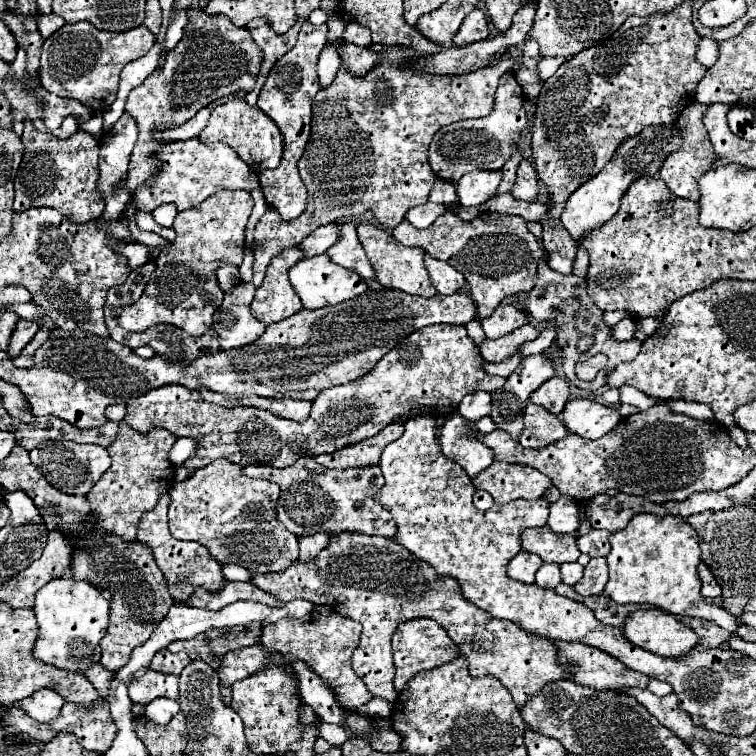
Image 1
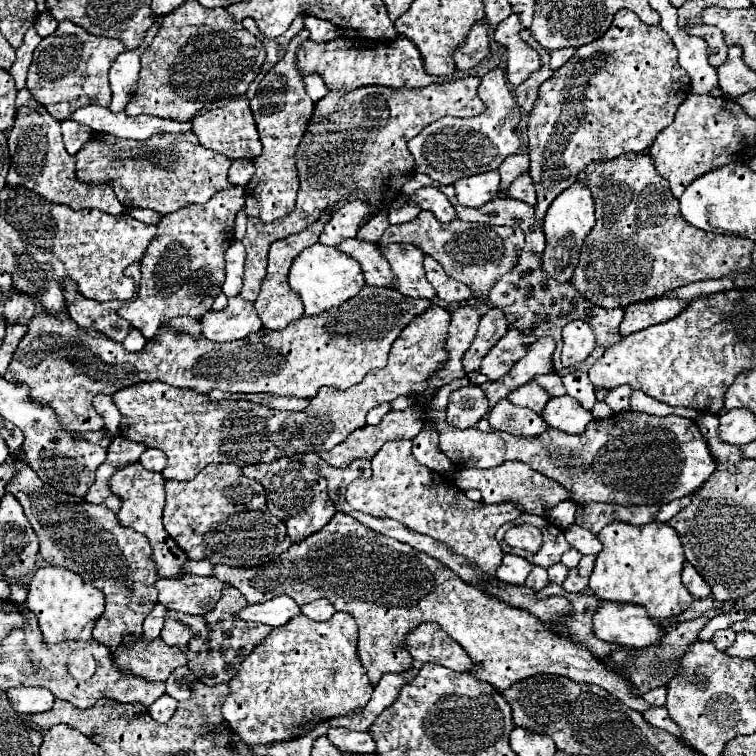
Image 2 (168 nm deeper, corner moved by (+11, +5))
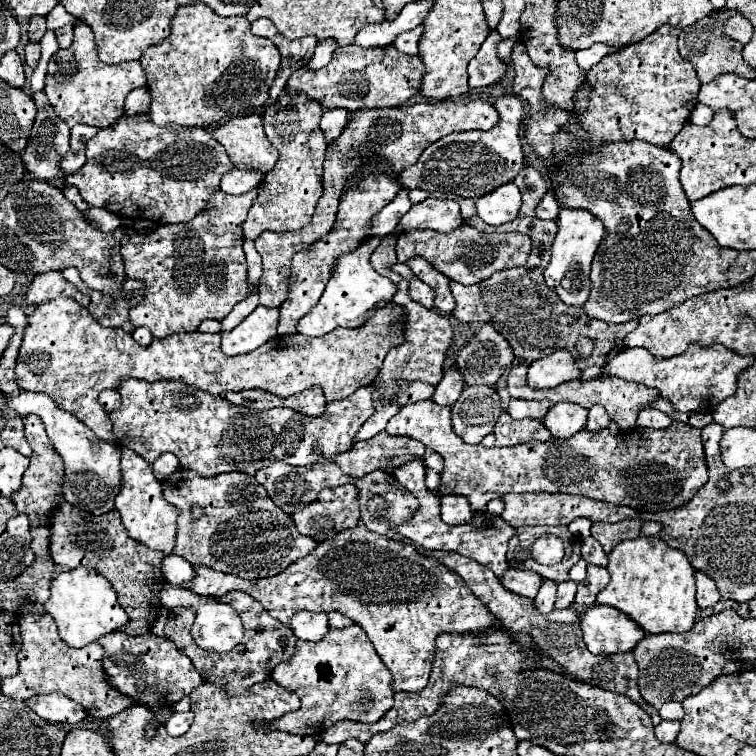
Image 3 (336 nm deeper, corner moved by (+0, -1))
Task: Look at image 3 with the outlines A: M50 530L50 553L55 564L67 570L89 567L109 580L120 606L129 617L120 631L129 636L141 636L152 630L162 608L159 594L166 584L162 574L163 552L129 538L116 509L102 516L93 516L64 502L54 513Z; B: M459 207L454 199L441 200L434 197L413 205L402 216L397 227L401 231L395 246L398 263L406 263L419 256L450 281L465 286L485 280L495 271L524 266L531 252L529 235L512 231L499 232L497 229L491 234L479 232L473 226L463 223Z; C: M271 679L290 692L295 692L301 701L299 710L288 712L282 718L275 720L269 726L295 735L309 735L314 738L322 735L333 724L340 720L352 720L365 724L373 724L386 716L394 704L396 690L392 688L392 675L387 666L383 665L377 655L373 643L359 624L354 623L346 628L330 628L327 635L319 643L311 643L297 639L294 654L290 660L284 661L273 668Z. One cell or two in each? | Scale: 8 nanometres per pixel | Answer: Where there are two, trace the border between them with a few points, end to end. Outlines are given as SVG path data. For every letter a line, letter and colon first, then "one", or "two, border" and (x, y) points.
A: one
B: two, border (462, 223), (447, 232), (430, 229), (410, 229), (401, 232)
C: one

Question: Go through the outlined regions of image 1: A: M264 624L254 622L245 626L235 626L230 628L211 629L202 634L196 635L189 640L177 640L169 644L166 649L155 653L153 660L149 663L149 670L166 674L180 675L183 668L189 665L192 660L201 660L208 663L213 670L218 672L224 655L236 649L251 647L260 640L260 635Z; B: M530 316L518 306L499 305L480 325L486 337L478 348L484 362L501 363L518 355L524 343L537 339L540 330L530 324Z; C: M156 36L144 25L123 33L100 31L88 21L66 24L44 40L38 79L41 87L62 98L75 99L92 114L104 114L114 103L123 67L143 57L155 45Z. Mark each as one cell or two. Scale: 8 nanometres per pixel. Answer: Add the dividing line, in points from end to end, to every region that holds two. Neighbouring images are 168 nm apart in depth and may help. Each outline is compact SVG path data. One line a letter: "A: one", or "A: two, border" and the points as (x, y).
A: two, border (166, 649), (170, 649), (173, 652), (183, 651), (192, 659)
B: two, border (529, 323), (522, 324), (515, 330), (497, 338), (485, 338)
C: one

